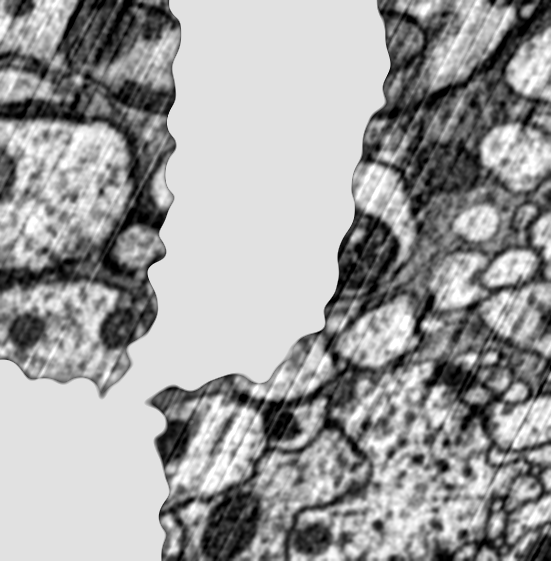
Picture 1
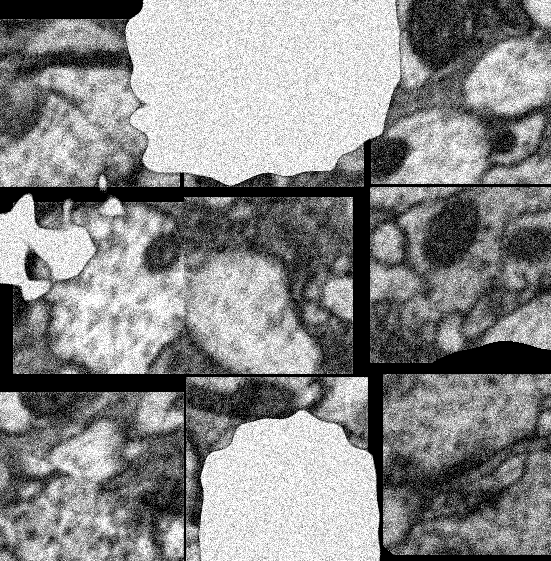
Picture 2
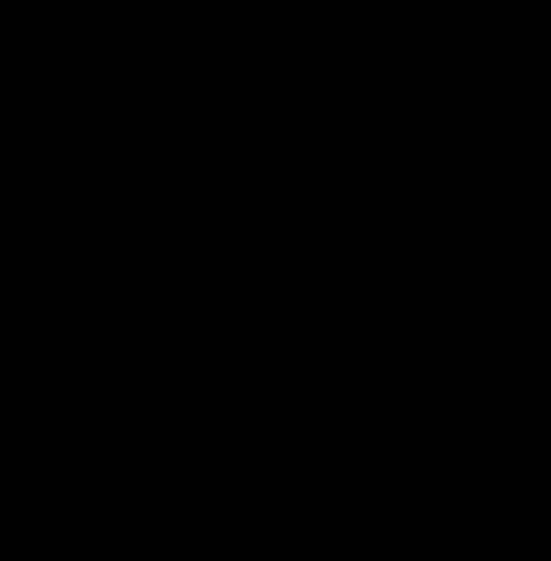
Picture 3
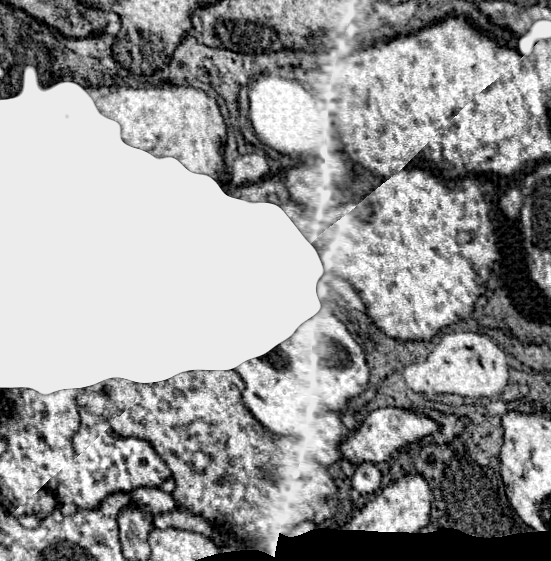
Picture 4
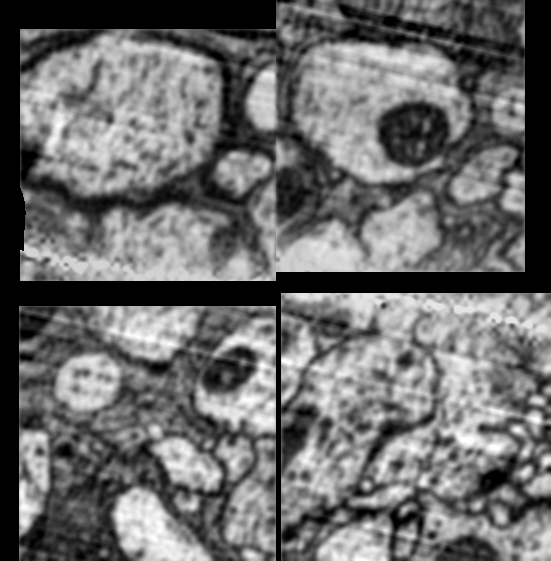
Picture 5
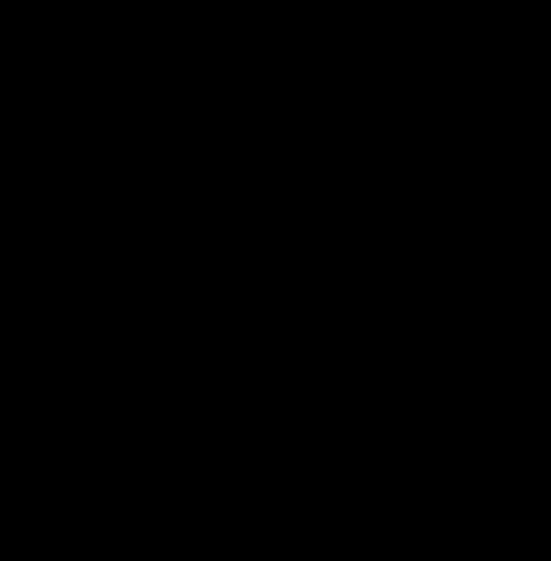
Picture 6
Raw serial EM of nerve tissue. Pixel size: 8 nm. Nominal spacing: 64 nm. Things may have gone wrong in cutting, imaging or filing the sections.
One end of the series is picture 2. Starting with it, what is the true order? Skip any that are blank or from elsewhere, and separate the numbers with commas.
2, 1, 5, 4

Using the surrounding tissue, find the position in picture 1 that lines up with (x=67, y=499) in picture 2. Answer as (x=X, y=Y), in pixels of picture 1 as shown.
(x=403, y=390)

